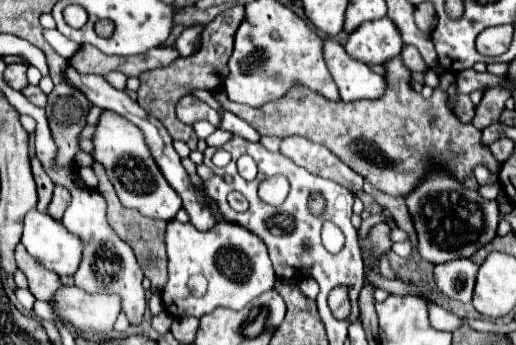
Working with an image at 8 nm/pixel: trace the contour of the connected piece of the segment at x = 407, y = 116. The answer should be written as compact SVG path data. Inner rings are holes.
M401 56L393 58L387 68L387 92L377 100L353 100L333 102L319 92L309 88L291 88L281 100L271 100L261 108L249 108L245 104L231 102L223 90L211 92L213 98L235 116L249 122L259 134L269 136L303 136L331 150L341 162L365 176L377 190L391 196L407 196L409 190L417 188L421 180L439 166L445 166L453 176L467 182L477 164L499 172L499 162L493 160L489 148L481 146L481 132L471 124L461 124L453 110L447 108L445 92L449 90L455 76L445 72L439 80L437 90L431 98L423 98L411 88L409 70L403 66Z

